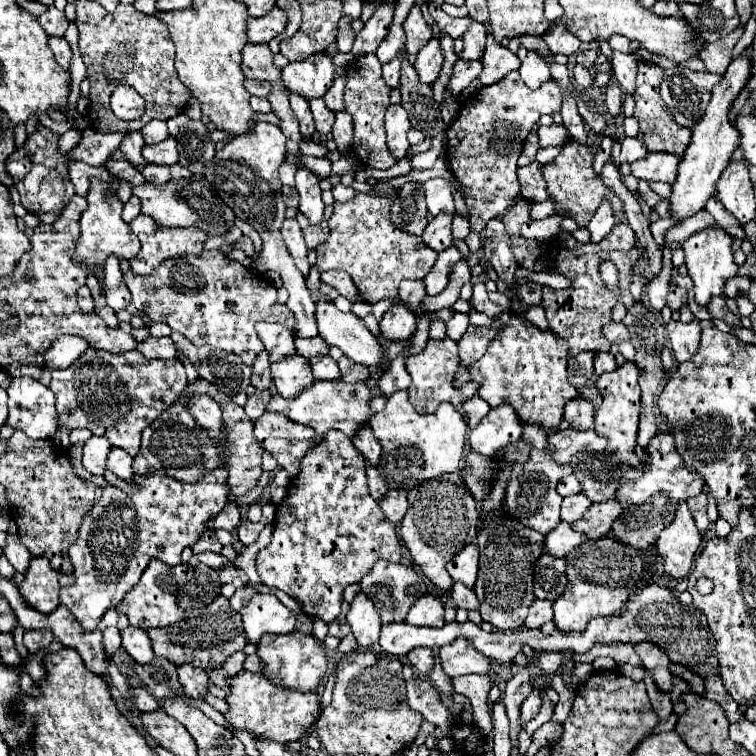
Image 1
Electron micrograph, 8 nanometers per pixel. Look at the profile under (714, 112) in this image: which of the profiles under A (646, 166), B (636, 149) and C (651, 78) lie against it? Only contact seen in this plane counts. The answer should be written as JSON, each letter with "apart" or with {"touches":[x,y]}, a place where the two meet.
{"A":{"touches":[677,170]},"B":"apart","C":{"touches":[688,143]}}

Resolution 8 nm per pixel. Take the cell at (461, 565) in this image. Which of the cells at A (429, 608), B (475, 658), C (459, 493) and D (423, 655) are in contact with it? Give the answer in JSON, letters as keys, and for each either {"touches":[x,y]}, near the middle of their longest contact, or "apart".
{"A":"apart","B":"apart","C":{"touches":[452,557]},"D":"apart"}

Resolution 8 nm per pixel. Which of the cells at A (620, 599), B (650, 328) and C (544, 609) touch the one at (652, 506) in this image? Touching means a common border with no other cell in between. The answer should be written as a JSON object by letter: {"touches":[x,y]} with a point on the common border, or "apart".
{"A":{"touches":[624,542]},"B":{"touches":[651,438]},"C":"apart"}

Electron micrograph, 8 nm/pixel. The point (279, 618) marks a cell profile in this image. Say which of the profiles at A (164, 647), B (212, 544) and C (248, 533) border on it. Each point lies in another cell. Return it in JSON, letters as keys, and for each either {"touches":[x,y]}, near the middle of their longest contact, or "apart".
{"A":{"touches":[242,626]},"B":"apart","C":"apart"}

